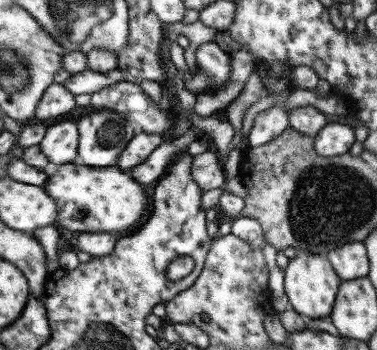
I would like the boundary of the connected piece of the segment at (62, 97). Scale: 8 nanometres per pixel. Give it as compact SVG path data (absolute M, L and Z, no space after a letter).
M54 83L46 89L41 104L38 105L36 121L48 118L58 118L68 114L78 106L75 94L72 94L63 84Z

